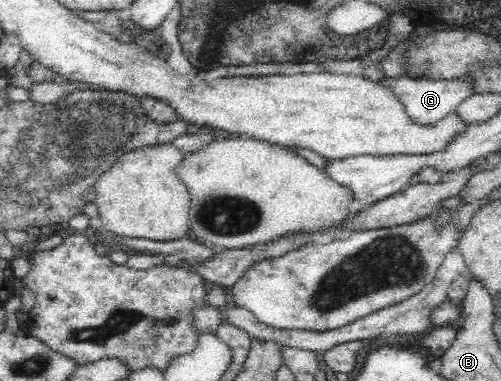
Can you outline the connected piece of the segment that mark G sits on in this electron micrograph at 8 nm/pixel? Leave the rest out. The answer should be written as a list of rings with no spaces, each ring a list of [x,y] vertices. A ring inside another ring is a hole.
[[[406,76],[381,80],[380,84],[384,85],[384,88],[392,90],[394,97],[404,105],[407,116],[421,126],[434,126],[436,122],[444,120],[450,112],[454,111],[462,100],[473,95],[472,85],[467,84],[465,80],[443,81],[442,79],[426,78],[419,80]]]

